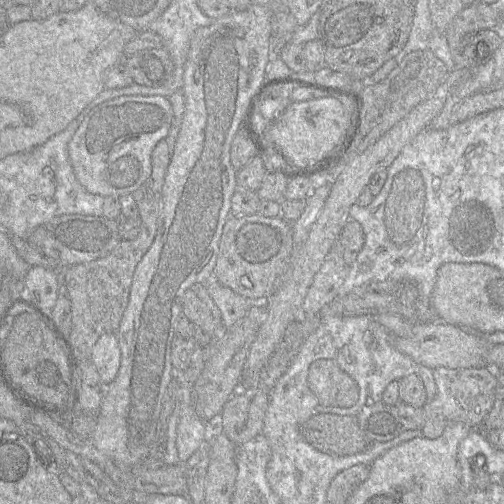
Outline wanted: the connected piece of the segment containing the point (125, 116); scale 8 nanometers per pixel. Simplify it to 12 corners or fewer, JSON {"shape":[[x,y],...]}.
{"shape":[[167,97],[93,108],[68,143],[89,193],[123,196],[152,173]]}

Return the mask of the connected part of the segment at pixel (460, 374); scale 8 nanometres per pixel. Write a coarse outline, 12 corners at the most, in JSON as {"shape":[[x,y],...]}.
{"shape":[[490,366],[433,370],[422,436],[482,429],[498,380]]}

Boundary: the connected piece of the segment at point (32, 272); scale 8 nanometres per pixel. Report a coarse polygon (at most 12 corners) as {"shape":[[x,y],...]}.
{"shape":[[31,266],[24,295],[49,313],[58,297],[57,273]]}

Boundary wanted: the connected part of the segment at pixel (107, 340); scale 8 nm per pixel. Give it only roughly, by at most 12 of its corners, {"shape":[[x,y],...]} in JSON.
{"shape":[[102,334],[92,350],[102,383],[118,374],[121,350],[117,334]]}

